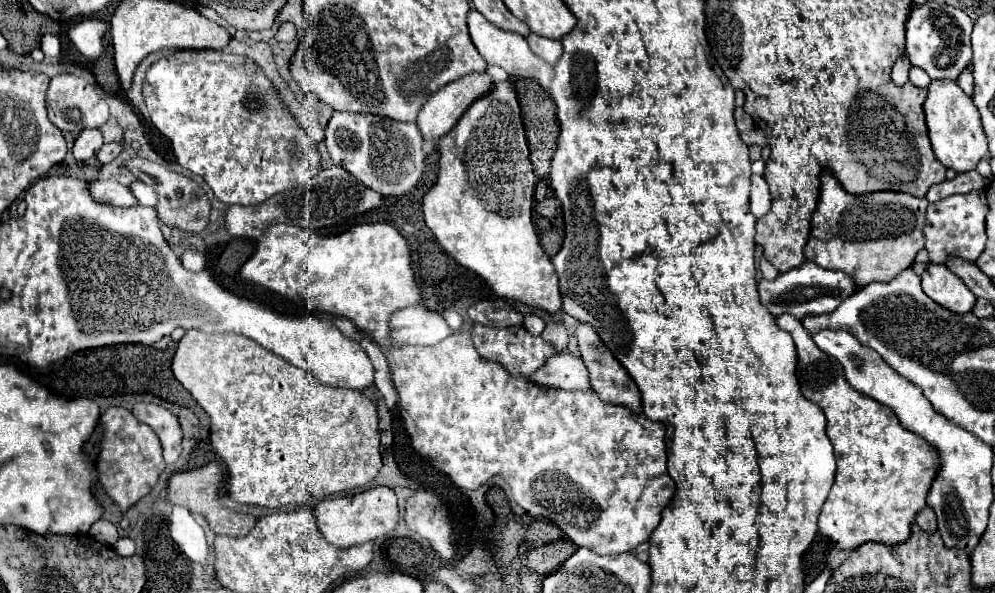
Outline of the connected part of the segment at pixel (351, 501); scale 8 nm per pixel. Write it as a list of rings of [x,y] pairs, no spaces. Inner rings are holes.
[[[375,486],[355,496],[323,500],[315,506],[315,514],[317,514],[317,526],[323,532],[325,540],[339,548],[349,548],[389,534],[397,526],[399,508],[397,508],[397,496],[391,488]]]

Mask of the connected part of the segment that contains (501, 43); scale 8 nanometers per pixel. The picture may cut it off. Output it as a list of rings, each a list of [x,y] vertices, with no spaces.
[[[471,10],[471,12],[469,12],[467,24],[469,24],[471,40],[473,40],[475,48],[479,50],[479,54],[487,60],[487,64],[495,64],[495,66],[503,68],[503,70],[505,70],[509,76],[513,76],[513,78],[533,78],[533,80],[537,80],[539,84],[543,84],[545,88],[551,84],[553,74],[555,74],[555,72],[553,72],[553,66],[547,64],[545,60],[541,60],[539,56],[535,56],[523,36],[511,34],[511,32],[505,32],[505,30],[497,28],[495,24],[491,24],[491,22],[489,22],[483,14],[479,14],[477,10]]]

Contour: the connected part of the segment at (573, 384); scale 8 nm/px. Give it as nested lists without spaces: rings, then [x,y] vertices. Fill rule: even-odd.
[[[561,354],[561,356],[551,356],[539,372],[531,376],[533,382],[539,382],[543,386],[555,386],[555,388],[565,388],[565,390],[589,390],[589,376],[587,368],[581,358],[573,354]]]

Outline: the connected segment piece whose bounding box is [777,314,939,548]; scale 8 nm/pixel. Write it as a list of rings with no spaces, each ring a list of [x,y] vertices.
[[[783,314],[777,318],[777,326],[789,332],[795,340],[799,356],[797,378],[801,384],[801,392],[807,400],[819,404],[821,410],[825,412],[827,436],[835,448],[837,472],[835,472],[835,484],[819,516],[821,534],[825,534],[837,548],[857,548],[871,540],[885,544],[897,544],[907,540],[911,536],[911,524],[915,522],[917,512],[927,506],[929,488],[939,472],[939,452],[925,438],[905,430],[899,424],[895,412],[891,412],[891,408],[853,390],[843,376],[841,364],[815,346],[809,332],[803,328],[799,320],[795,320],[791,314]]]

